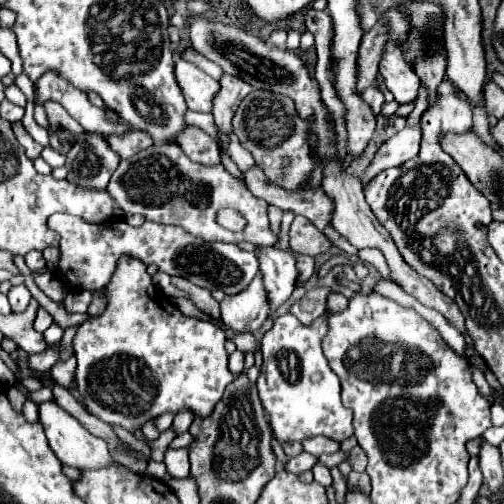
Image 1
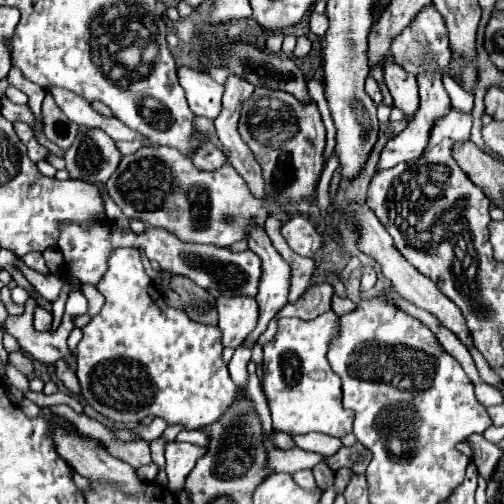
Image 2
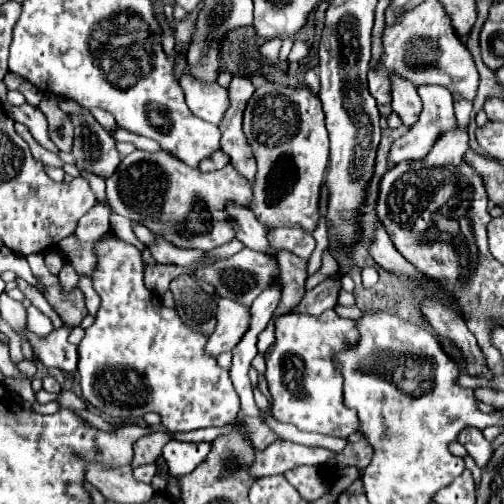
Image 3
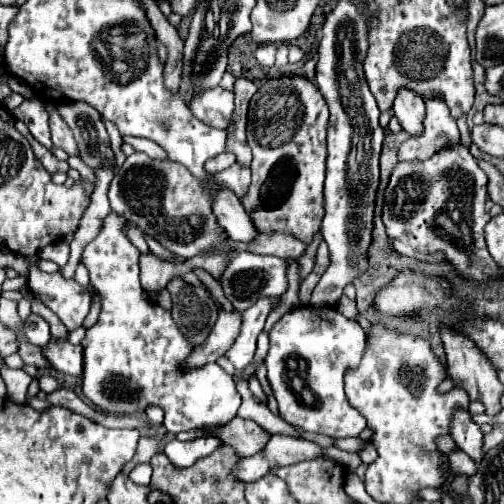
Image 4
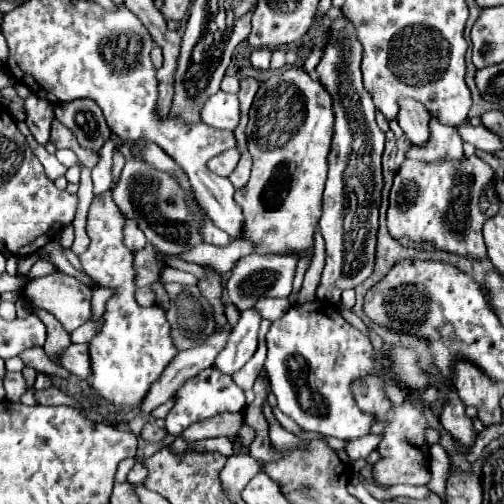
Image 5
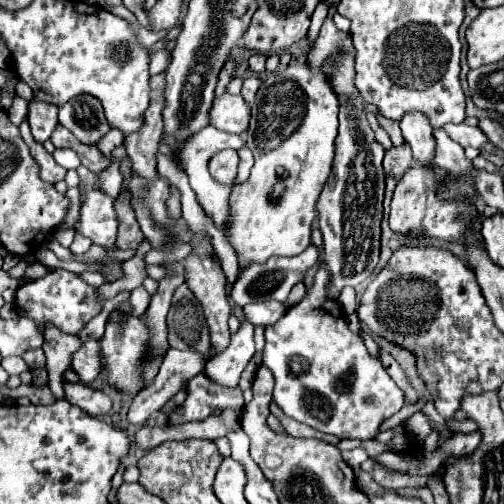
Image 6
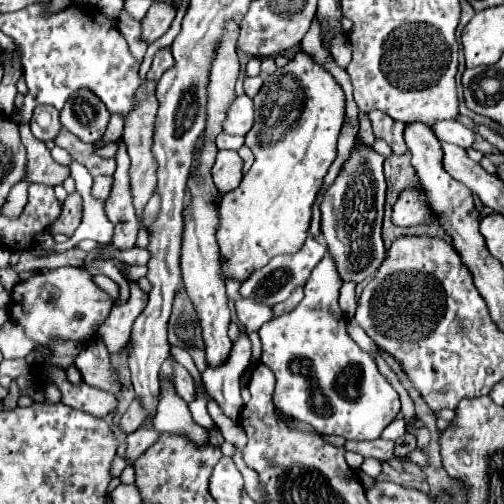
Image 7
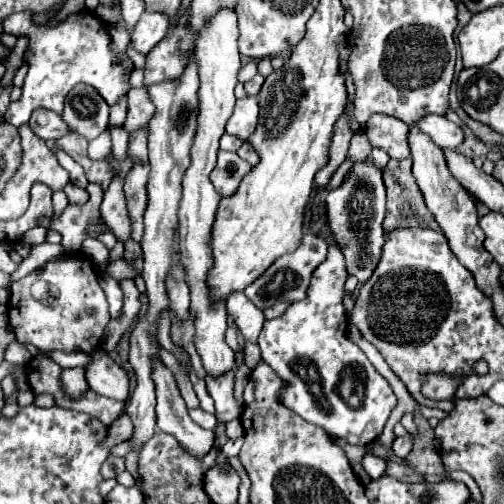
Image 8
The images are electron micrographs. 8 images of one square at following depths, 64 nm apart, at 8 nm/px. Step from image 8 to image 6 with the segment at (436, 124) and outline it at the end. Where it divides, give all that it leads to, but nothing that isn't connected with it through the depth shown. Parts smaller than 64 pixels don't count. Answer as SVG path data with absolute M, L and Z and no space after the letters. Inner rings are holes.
M446 124L442 126L444 132L448 132L448 136L452 136L452 140L456 140L462 148L480 148L482 144L486 144L486 136L482 134L480 128L470 128L466 124Z

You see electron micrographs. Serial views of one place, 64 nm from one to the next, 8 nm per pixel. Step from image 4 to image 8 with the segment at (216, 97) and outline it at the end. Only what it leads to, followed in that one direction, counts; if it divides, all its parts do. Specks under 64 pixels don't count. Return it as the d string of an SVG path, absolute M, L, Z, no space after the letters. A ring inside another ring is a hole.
M248 96L244 100L236 100L234 114L226 124L226 132L232 136L240 136L242 140L248 140L248 136L252 136L252 132L256 130L258 112L260 108L256 104L256 98Z

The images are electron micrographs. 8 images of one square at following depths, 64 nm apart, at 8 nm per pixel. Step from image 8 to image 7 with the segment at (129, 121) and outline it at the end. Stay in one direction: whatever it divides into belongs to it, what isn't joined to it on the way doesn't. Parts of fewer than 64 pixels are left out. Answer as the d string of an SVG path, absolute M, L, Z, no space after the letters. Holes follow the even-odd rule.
M144 82L140 86L140 92L136 92L136 96L140 96L140 104L128 114L128 120L124 124L124 136L122 136L124 142L126 142L126 146L128 146L130 160L132 160L130 170L128 170L128 176L130 176L130 192L132 192L132 202L134 202L136 218L140 222L140 232L138 232L138 240L136 240L136 246L138 248L146 248L146 244L148 244L148 232L144 230L142 214L144 214L144 204L148 204L148 200L154 194L154 186L156 186L156 162L154 162L152 152L150 152L154 118L156 118L156 110L158 110L158 100L154 96L154 88L156 88L156 82Z

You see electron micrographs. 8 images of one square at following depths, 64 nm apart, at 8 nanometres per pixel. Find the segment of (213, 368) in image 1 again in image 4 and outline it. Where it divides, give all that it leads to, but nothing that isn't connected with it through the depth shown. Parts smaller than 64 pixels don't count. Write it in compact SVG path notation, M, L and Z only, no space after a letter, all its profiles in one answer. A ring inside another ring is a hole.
M110 212L102 220L102 228L98 236L82 252L82 264L90 272L90 284L102 296L100 318L92 328L88 328L86 338L82 340L84 394L98 408L108 410L112 414L136 414L136 412L144 412L148 406L160 406L164 408L164 426L174 436L186 430L210 428L210 426L220 426L230 422L240 408L240 394L236 390L234 378L226 370L222 370L218 364L208 364L192 372L178 372L180 362L190 354L192 346L182 338L168 310L160 308L156 302L142 298L142 286L138 280L140 252L128 242L124 234L124 226L126 226L126 220L122 216L116 216L116 212Z

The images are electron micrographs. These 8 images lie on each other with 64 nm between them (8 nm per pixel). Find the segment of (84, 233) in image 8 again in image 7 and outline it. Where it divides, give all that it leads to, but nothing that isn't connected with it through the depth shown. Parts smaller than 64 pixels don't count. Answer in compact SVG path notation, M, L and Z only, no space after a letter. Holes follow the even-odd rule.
M98 176L98 178L94 178L94 184L92 184L92 196L106 198L110 194L110 188L112 188L112 178ZM76 191L69 194L62 206L62 216L48 228L50 234L64 234L66 238L74 236L74 230L82 222L82 198Z

